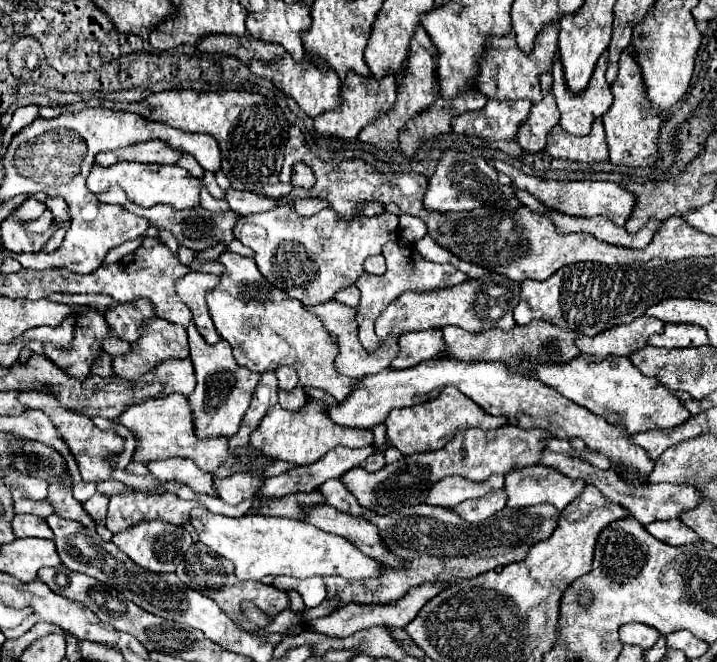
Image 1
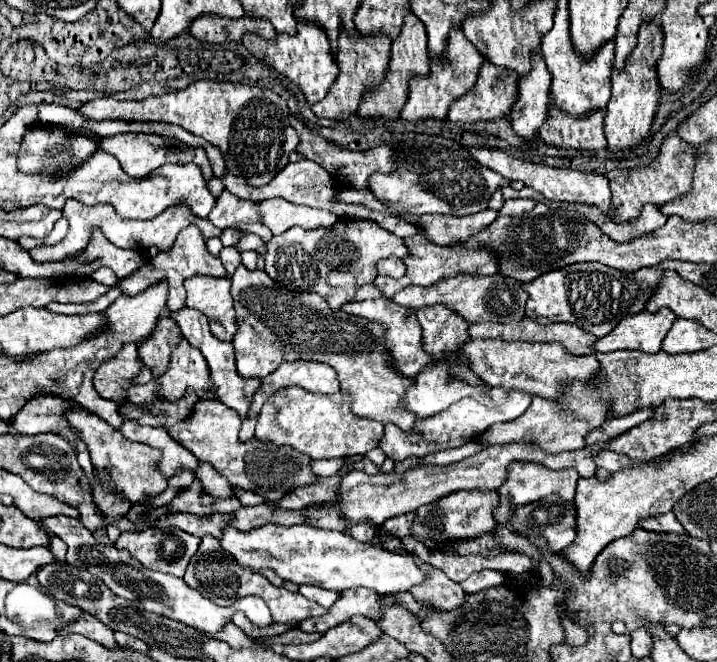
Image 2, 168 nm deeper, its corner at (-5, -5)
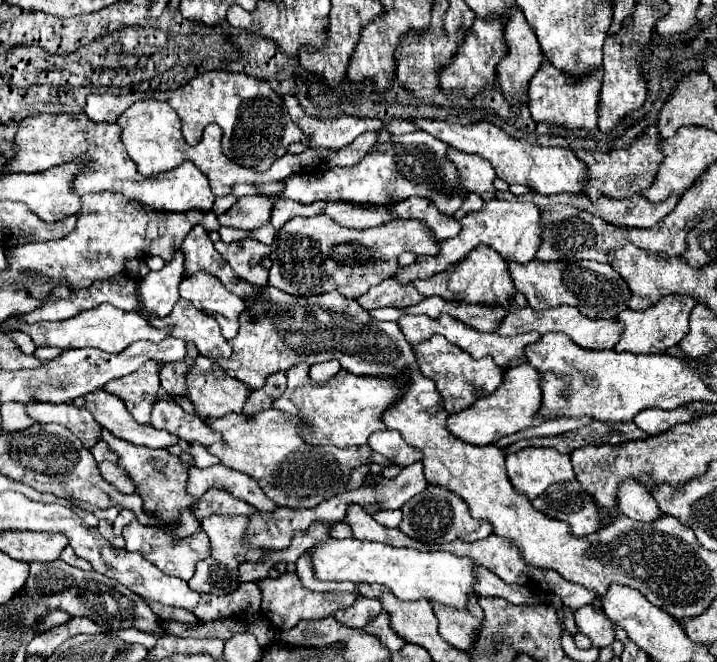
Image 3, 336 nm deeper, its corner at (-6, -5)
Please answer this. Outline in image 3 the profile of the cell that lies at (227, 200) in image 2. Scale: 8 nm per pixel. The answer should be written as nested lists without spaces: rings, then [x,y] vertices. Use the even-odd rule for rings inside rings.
[[[243,196],[237,200],[237,204],[219,216],[221,226],[229,228],[261,228],[269,222],[271,216],[271,202],[267,202],[265,196]]]

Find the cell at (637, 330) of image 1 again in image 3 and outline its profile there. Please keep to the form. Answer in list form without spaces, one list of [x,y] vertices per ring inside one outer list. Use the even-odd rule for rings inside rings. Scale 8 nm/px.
[[[663,296],[653,308],[645,310],[625,310],[619,314],[619,320],[625,324],[625,332],[617,342],[617,352],[635,352],[635,354],[657,354],[661,348],[669,348],[679,344],[683,336],[689,332],[689,316],[697,306],[693,296]]]

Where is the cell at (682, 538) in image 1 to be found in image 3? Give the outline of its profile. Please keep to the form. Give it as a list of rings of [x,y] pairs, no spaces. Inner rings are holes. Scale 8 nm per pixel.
[[[631,478],[621,480],[617,488],[617,512],[641,522],[649,522],[661,516],[661,510],[657,508],[653,496],[649,496],[647,488]]]

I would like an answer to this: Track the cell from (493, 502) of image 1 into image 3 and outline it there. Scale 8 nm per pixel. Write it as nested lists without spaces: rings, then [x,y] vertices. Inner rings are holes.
[[[427,486],[423,492],[415,494],[409,502],[401,506],[401,512],[403,512],[403,520],[399,524],[399,530],[423,544],[445,544],[453,540],[481,540],[493,532],[493,528],[489,528],[489,522],[473,520],[469,516],[469,508],[465,508],[465,504],[457,500],[457,496],[437,486]]]

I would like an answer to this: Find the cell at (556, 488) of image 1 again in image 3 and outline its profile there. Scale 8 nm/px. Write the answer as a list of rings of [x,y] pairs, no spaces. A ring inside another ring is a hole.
[[[523,448],[507,456],[507,476],[519,494],[537,498],[555,482],[573,478],[569,456],[555,448]]]

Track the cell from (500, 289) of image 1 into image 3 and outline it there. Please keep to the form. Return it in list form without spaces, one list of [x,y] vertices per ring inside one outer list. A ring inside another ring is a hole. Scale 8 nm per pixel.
[[[477,246],[469,256],[465,256],[459,264],[453,268],[447,268],[445,272],[437,272],[437,276],[431,276],[427,280],[415,280],[415,288],[423,296],[441,296],[445,300],[457,300],[457,302],[467,302],[467,304],[501,304],[509,310],[527,306],[527,300],[521,292],[515,290],[513,280],[507,270],[507,262],[503,260],[501,254],[493,252],[489,246]]]

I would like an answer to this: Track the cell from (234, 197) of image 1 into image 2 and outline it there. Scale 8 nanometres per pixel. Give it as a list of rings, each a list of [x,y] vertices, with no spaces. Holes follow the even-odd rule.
[[[270,198],[256,202],[260,212],[260,222],[272,230],[272,234],[282,234],[294,226],[300,226],[304,230],[316,230],[332,226],[338,216],[328,210],[308,208],[308,206],[296,206],[288,204],[284,198]]]

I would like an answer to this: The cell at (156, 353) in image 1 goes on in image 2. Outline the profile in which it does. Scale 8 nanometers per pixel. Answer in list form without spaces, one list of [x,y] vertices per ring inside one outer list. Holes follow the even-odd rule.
[[[182,338],[170,354],[166,372],[158,376],[158,396],[178,400],[184,396],[186,388],[192,388],[200,400],[216,398],[216,394],[208,392],[210,376],[204,356],[186,338]]]

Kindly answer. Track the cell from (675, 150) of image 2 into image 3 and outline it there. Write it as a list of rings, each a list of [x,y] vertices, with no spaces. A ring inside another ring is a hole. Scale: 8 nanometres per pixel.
[[[647,126],[643,130],[643,134],[637,136],[635,142],[627,148],[617,148],[617,150],[609,150],[609,152],[577,150],[575,154],[589,168],[589,178],[587,178],[587,186],[585,186],[583,194],[589,200],[597,200],[597,196],[601,196],[601,194],[613,196],[613,198],[629,198],[633,194],[641,194],[641,190],[645,190],[653,182],[657,168],[661,164],[661,152],[657,148],[659,140],[661,140],[661,136],[659,136],[657,128]]]

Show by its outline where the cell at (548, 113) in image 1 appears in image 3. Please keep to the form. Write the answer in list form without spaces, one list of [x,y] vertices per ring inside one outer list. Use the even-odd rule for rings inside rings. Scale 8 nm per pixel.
[[[519,6],[509,10],[509,16],[503,24],[503,38],[505,38],[509,50],[501,58],[501,62],[497,64],[497,84],[501,86],[501,90],[505,92],[505,96],[509,100],[525,100],[527,98],[529,76],[533,76],[533,72],[537,72],[537,68],[541,66],[543,52],[539,48],[539,42],[537,42],[537,36],[533,32],[533,28],[527,24],[527,20],[525,20]]]

